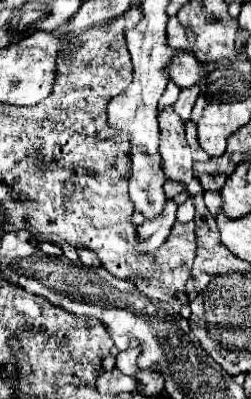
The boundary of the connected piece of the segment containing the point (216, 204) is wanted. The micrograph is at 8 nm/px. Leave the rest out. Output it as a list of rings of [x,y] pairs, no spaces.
[[[205,191],[204,202],[213,216],[216,216],[222,208],[222,198],[219,192]]]

